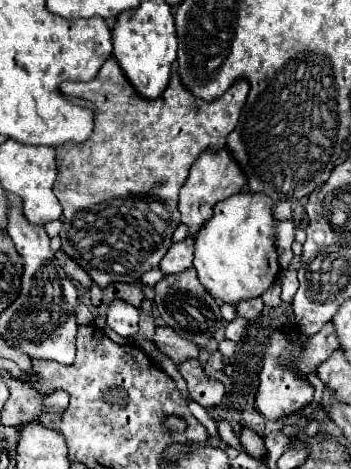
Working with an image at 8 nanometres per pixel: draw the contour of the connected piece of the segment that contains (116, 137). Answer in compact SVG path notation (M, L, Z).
M111 56L95 76L95 80L85 84L61 84L67 96L79 96L95 104L95 130L85 142L85 146L61 146L57 148L57 180L55 196L63 206L65 224L59 232L61 248L69 254L99 286L109 286L113 282L133 284L147 270L159 266L161 258L171 246L175 228L181 224L179 214L179 190L189 176L191 164L207 148L223 148L227 136L235 130L239 122L241 108L249 94L249 82L245 78L237 80L225 94L207 102L197 98L187 90L175 72L169 80L165 92L155 98L143 98L125 78L119 62Z

